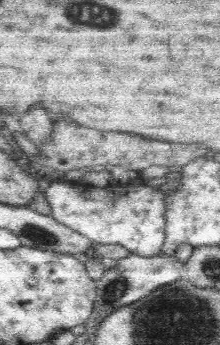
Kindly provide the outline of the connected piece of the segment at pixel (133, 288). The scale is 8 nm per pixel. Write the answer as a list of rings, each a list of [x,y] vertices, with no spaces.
[[[130,253],[125,258],[117,261],[117,264],[105,271],[104,276],[96,282],[95,306],[93,311],[98,312],[96,326],[113,311],[122,306],[137,302],[141,297],[146,297],[155,288],[175,283],[179,278],[183,278],[185,263],[179,261],[179,257],[159,253],[150,257]]]

